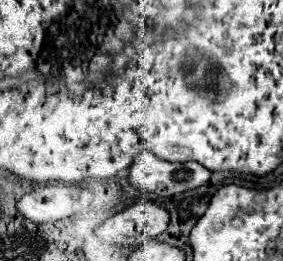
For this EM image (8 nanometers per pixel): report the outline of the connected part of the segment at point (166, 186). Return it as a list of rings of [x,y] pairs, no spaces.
[[[140,153],[130,165],[128,181],[142,189],[156,193],[160,197],[172,197],[204,185],[210,179],[210,171],[196,161],[170,163],[154,157],[152,153]]]

